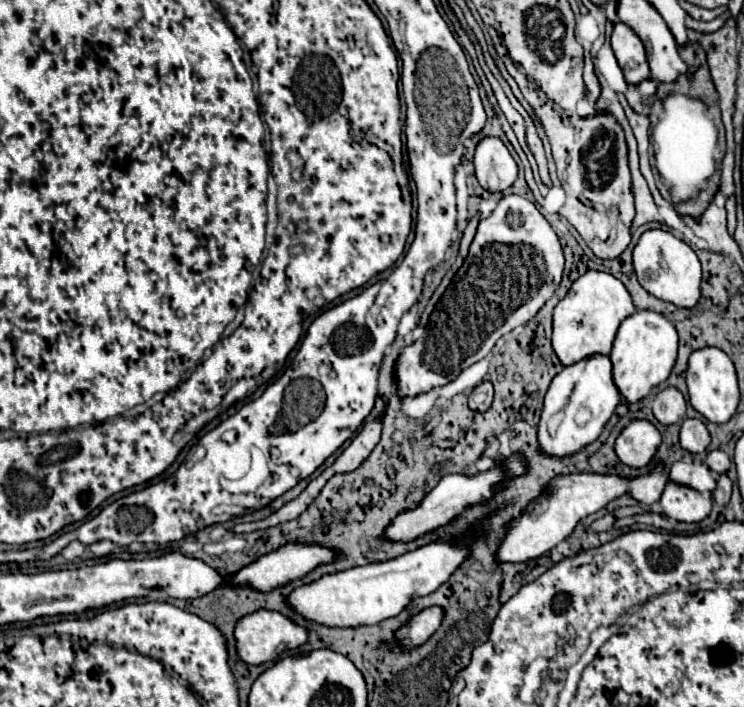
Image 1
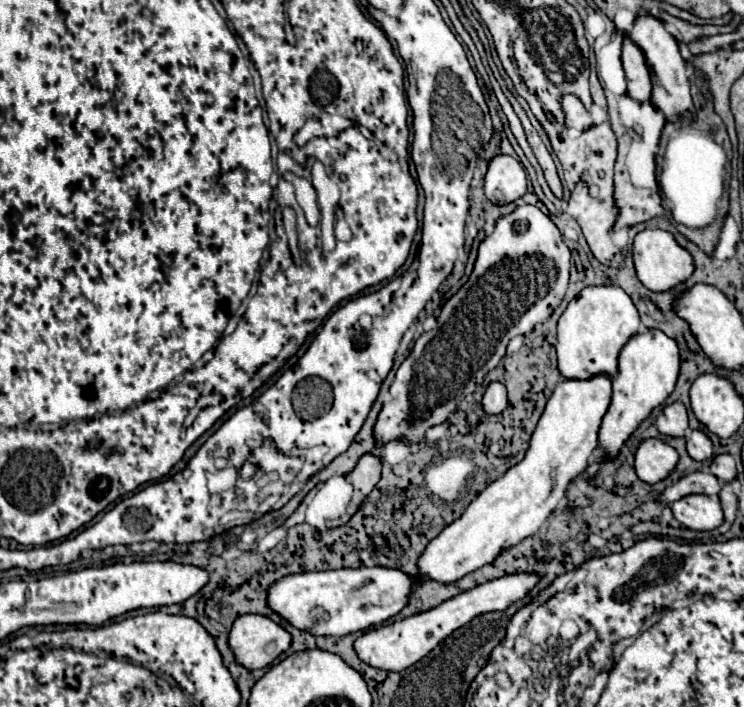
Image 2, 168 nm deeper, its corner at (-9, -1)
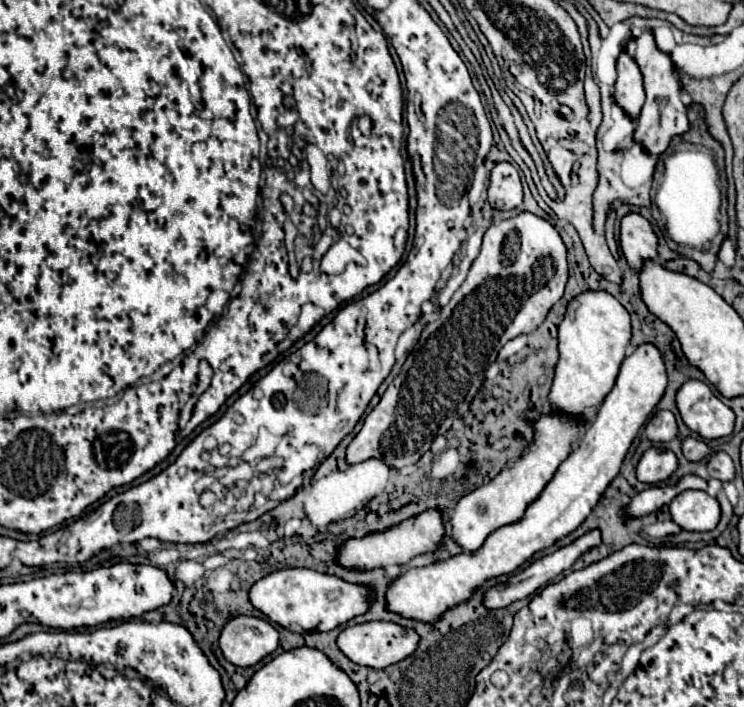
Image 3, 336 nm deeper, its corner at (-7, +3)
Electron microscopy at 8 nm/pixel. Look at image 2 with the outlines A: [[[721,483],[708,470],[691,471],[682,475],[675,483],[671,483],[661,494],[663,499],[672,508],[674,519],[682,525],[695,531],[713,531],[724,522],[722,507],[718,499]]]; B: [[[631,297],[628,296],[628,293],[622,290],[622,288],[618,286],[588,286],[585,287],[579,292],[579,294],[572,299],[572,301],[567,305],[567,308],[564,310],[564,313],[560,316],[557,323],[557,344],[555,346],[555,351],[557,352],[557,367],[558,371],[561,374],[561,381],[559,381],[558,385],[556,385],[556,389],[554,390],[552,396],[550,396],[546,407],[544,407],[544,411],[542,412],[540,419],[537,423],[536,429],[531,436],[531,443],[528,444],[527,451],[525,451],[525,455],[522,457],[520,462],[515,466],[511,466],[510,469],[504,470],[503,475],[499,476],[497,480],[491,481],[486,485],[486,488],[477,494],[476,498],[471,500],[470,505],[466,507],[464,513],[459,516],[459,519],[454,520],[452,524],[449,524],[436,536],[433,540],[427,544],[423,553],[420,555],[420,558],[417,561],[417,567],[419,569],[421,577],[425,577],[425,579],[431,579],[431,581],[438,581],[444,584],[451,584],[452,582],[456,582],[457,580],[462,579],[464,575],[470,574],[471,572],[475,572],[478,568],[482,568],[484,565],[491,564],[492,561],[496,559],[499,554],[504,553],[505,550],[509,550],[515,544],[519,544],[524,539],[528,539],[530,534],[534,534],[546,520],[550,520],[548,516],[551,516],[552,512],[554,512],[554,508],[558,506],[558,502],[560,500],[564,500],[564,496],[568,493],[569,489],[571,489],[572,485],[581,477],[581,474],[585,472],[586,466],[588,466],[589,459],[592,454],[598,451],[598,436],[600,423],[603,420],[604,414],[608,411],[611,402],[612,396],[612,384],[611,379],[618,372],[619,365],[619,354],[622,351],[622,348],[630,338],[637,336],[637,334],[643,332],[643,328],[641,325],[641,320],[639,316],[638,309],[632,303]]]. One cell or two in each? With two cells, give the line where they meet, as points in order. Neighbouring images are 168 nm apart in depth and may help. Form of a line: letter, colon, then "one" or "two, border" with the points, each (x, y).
A: two, border (717, 497), (703, 493), (691, 493), (676, 499), (670, 505)
B: two, border (562, 378), (588, 379), (593, 375), (601, 373), (610, 379)

